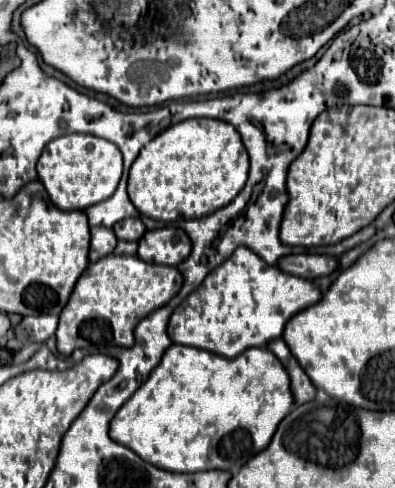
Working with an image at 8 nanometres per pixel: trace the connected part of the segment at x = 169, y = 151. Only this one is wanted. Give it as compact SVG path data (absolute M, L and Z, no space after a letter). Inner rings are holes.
M186 119L154 137L132 163L128 195L136 209L156 221L200 219L228 205L246 185L250 157L240 133L220 119Z

